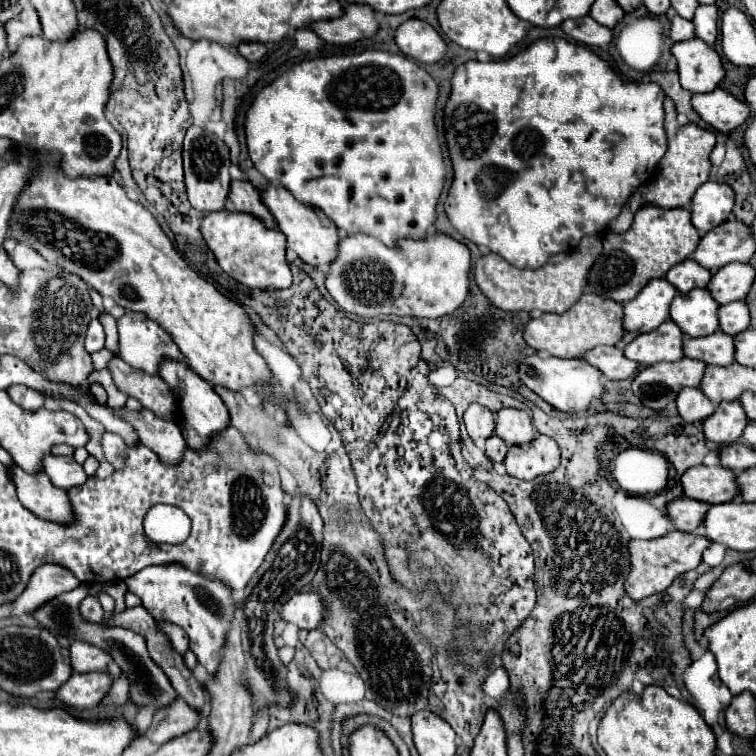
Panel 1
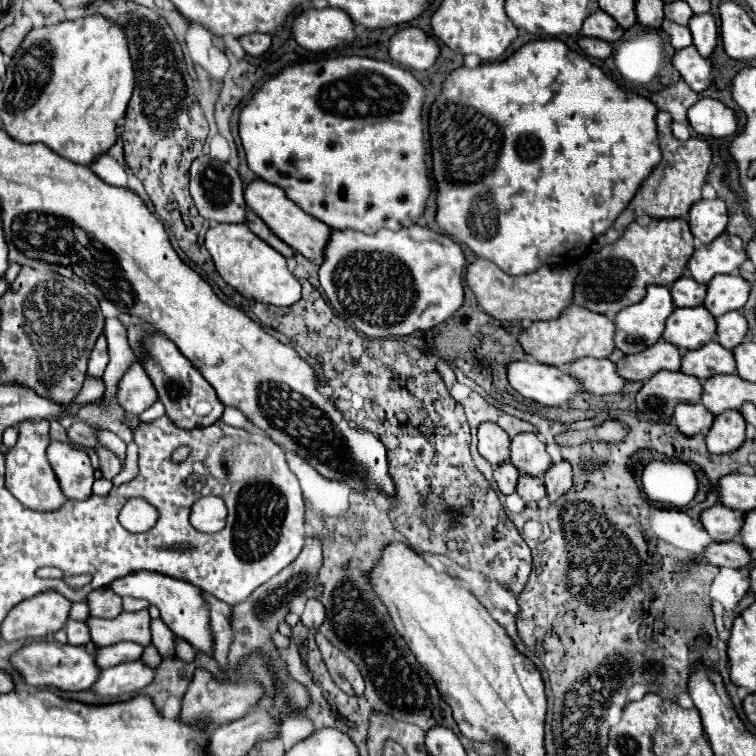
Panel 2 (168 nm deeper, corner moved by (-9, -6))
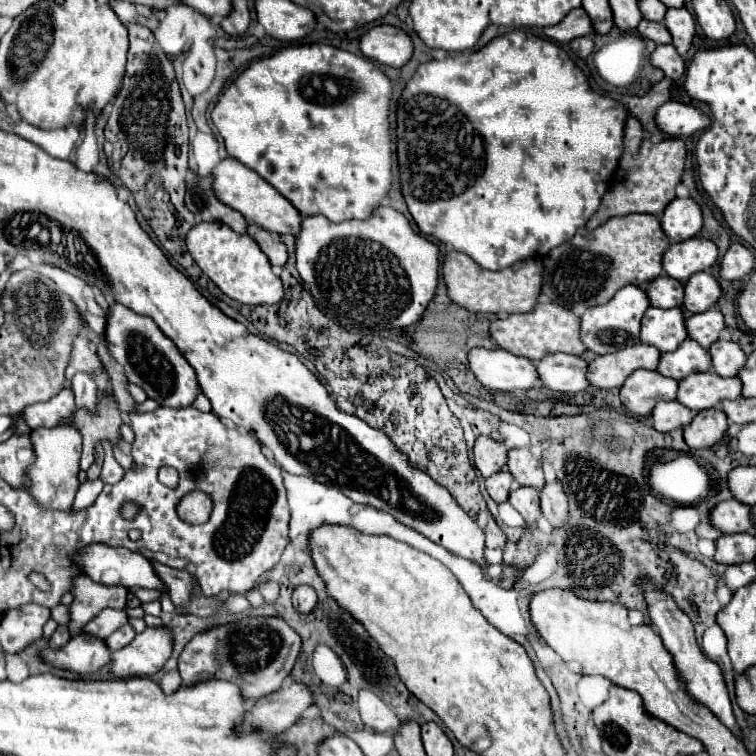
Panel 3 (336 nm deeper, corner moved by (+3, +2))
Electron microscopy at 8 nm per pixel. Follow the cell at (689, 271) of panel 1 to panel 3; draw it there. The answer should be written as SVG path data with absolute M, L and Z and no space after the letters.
M660 275L652 279L646 291L648 291L650 303L662 309L680 307L684 299L684 285L678 279L668 279L668 275Z

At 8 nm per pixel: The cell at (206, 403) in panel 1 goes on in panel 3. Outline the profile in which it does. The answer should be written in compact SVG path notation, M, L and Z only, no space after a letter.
M114 303L110 307L108 325L106 325L106 341L112 357L124 367L126 377L140 385L146 395L162 407L184 409L190 407L198 397L198 381L194 369L188 365L184 355L176 349L176 345L158 329L158 325L144 315L134 313L132 309Z

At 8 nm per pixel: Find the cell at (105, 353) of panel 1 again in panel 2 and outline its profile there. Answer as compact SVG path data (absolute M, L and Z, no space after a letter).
M88 377L88 379L84 381L84 387L80 389L80 393L78 393L78 395L74 397L74 401L70 403L70 409L68 409L66 415L76 415L76 411L78 411L80 407L84 407L84 405L90 403L90 401L100 399L100 395L104 395L104 383L102 383L102 379L92 379L92 377Z

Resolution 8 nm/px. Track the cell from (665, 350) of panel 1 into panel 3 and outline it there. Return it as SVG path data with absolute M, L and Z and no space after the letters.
M636 343L616 353L598 355L588 365L588 379L590 385L600 389L620 387L626 381L626 377L636 369L656 369L658 359L660 351L656 351L656 347L648 347L646 343Z

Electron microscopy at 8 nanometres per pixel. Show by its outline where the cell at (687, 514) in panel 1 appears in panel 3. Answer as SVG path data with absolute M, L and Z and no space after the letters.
M728 499L718 503L716 507L710 509L710 523L716 527L720 533L744 533L752 531L752 521L750 521L750 507L736 501Z

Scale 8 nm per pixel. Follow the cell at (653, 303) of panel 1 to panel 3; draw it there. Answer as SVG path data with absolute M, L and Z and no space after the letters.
M632 283L628 287L622 287L606 305L590 307L582 315L582 323L580 323L582 341L586 343L586 347L590 351L594 351L598 355L614 353L618 349L634 345L636 341L640 341L640 319L648 307L650 307L650 303L648 303L646 289L642 289L640 285L632 285Z

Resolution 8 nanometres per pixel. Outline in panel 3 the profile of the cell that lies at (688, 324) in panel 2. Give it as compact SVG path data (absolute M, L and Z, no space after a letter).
M650 307L642 319L640 339L642 343L658 347L662 353L674 351L684 339L688 339L684 311L680 307L672 309Z

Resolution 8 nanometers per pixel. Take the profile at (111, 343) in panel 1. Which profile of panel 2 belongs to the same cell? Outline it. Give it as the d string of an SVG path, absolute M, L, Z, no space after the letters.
M136 361L120 379L120 405L128 411L128 415L140 415L156 401L156 389L152 387L148 375L144 375L144 369Z

